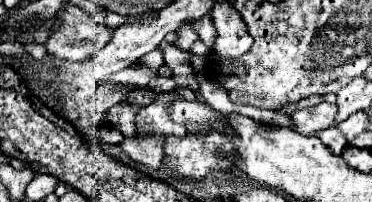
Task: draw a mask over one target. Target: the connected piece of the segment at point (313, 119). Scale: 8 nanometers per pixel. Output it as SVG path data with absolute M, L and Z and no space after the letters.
M322 101L314 107L308 109L300 109L292 115L294 121L294 131L302 133L302 135L314 135L316 131L322 131L326 127L330 127L336 119L336 105Z

